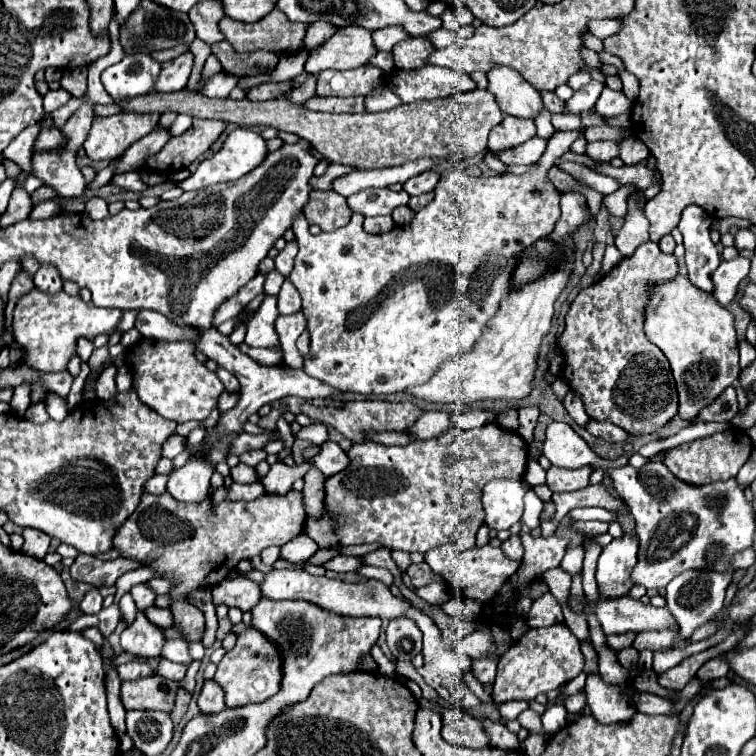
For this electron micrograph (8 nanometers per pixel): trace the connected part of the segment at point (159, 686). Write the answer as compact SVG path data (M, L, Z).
M161 676L121 682L121 704L125 710L161 710L171 712L179 682Z

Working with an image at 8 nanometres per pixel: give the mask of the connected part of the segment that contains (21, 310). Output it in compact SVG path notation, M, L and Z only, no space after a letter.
M33 288L29 294L23 294L13 310L13 334L15 342L23 348L23 364L39 370L39 372L63 372L67 370L69 358L77 354L77 340L87 338L93 342L95 336L103 332L113 332L121 320L121 310L117 308L99 308L93 302L83 302L81 296L69 296L67 292L57 294L45 294L37 288Z

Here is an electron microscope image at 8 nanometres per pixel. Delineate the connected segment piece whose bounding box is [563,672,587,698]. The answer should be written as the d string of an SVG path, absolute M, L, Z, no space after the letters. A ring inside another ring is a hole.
M581 672L579 676L569 681L566 684L563 698L568 698L569 696L579 694L579 692L583 690L583 686L585 686L585 678L587 678L587 676Z

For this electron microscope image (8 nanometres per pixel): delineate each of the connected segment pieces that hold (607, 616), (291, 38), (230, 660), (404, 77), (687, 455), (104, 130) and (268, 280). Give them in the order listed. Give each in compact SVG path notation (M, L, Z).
M631 596L615 600L599 600L597 604L585 604L585 614L595 614L605 634L625 634L643 630L679 630L677 620L667 608L655 608L633 600Z
M279 10L269 12L255 24L237 22L231 18L221 20L221 32L225 34L227 42L237 52L249 50L281 50L281 52L295 52L301 50L301 42L305 36L307 24L303 22L289 22L285 14Z
M249 628L239 638L231 652L223 656L217 666L215 682L225 692L225 706L239 708L245 704L259 704L271 698L279 690L281 682L281 656L275 644L271 644L261 632Z
M425 66L421 70L393 74L393 82L389 82L389 88L403 102L417 102L469 92L475 88L475 82L471 80L469 74L461 70Z
M733 428L733 430L717 432L713 436L693 440L689 444L681 444L681 446L669 450L663 464L671 470L671 474L675 478L685 480L691 486L705 486L705 484L711 484L711 482L735 478L739 468L751 456L751 452L753 452L753 440L747 436L745 430Z
M121 112L117 116L97 116L93 120L91 132L83 144L91 160L115 160L119 158L133 142L141 140L153 126L157 126L159 114L141 114L141 112Z
M271 270L265 274L265 294L271 294L271 296L277 296L279 290L281 290L281 284L283 284L283 276L277 272L277 270Z

